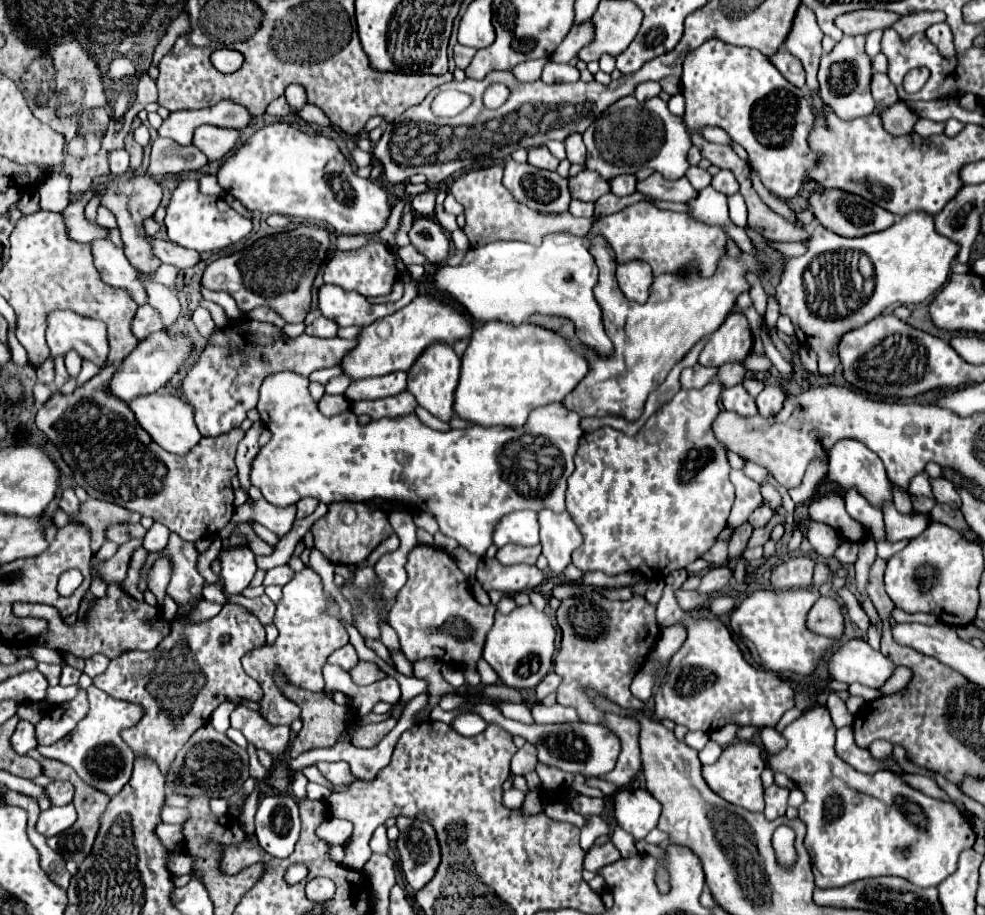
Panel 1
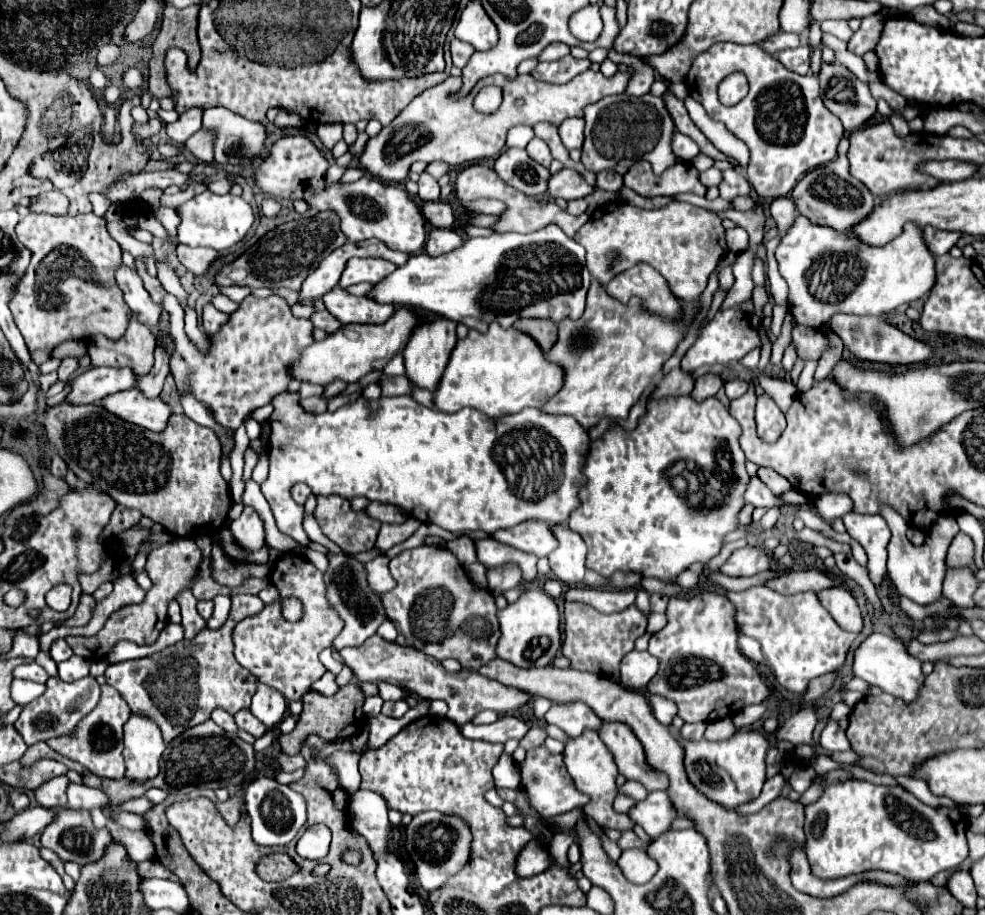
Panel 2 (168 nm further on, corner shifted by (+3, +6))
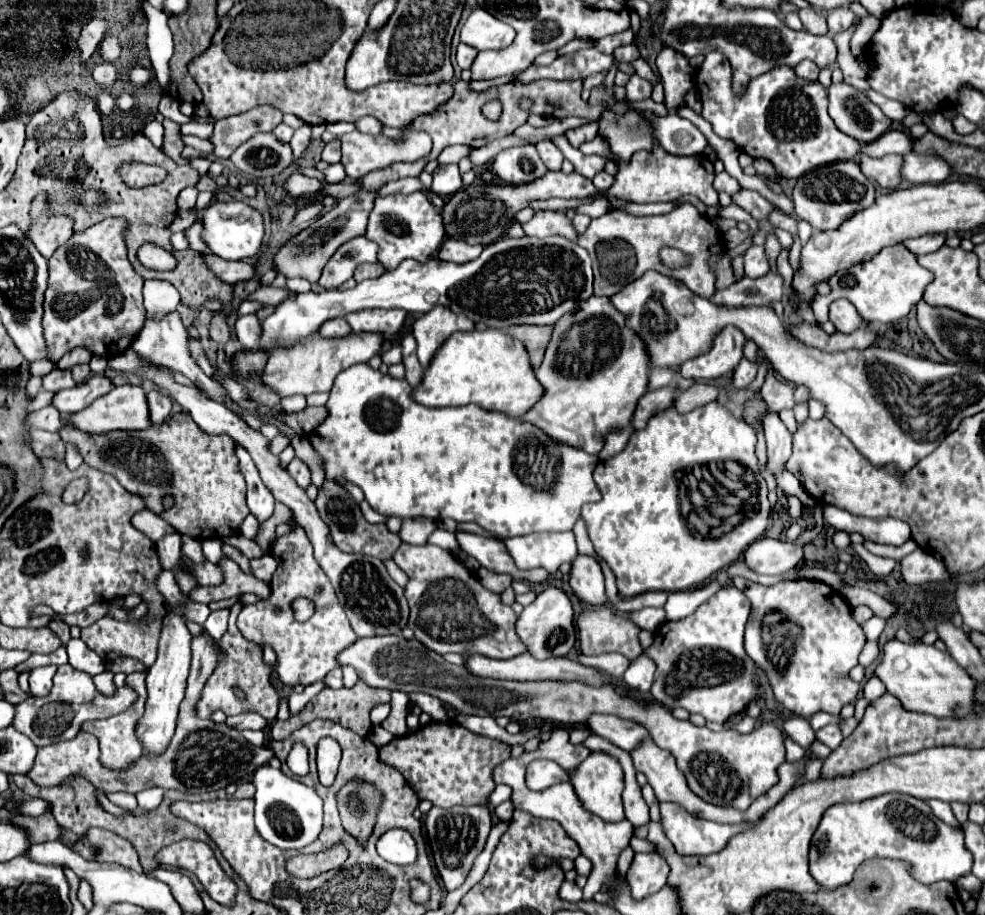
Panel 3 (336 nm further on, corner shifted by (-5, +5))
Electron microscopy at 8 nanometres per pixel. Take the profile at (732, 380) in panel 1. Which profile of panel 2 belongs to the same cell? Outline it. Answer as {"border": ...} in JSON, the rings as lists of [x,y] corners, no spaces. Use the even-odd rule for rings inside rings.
{"border":[[[706,372],[700,378],[696,378],[696,386],[692,390],[692,398],[696,398],[696,400],[710,398],[710,396],[714,396],[722,388],[722,384],[724,384],[724,380],[722,380],[720,374]]]}

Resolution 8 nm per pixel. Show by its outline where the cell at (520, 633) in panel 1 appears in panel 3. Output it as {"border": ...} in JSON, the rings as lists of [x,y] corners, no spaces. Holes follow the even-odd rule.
{"border":[[[558,587],[544,589],[534,603],[524,607],[522,615],[516,621],[516,631],[518,631],[518,637],[528,645],[528,653],[532,653],[536,659],[564,657],[574,647],[574,641],[576,641],[574,609],[566,591]]]}

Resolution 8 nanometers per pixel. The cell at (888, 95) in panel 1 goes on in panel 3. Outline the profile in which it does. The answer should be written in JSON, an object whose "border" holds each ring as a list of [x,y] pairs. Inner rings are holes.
{"border":[[[836,7],[834,11],[828,11],[828,27],[832,33],[838,33],[844,27],[850,27],[852,21],[854,21],[854,13],[848,7]]]}

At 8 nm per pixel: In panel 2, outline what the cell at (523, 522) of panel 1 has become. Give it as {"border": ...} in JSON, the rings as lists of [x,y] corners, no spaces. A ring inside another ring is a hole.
{"border":[[[536,520],[520,522],[520,526],[514,526],[514,528],[496,530],[492,536],[498,542],[514,546],[522,552],[536,554],[538,558],[548,556],[558,544],[550,526],[546,526],[546,522],[536,522]]]}

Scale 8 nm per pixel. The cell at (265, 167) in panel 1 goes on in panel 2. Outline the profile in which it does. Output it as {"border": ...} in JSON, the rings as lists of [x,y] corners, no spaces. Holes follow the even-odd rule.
{"border":[[[294,132],[282,136],[274,142],[270,154],[262,156],[262,162],[254,170],[254,184],[272,198],[304,200],[310,208],[320,212],[336,212],[340,218],[340,228],[350,242],[360,242],[366,238],[378,238],[388,248],[416,254],[426,242],[426,220],[420,208],[408,198],[406,190],[396,186],[384,186],[374,178],[362,178],[358,182],[332,182],[328,184],[330,162],[314,146],[314,142],[302,134]]]}

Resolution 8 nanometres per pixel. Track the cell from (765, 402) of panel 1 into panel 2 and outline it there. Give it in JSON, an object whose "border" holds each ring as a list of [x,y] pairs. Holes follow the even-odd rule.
{"border":[[[760,394],[756,402],[756,424],[758,424],[758,436],[774,442],[782,430],[786,428],[784,412],[776,406],[776,402],[768,394]]]}

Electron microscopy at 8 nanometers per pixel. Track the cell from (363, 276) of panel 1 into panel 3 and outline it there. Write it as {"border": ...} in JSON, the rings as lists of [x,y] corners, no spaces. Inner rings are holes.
{"border":[[[362,263],[356,271],[354,271],[354,279],[360,283],[364,279],[374,279],[380,277],[382,273],[386,273],[386,269],[380,263]]]}

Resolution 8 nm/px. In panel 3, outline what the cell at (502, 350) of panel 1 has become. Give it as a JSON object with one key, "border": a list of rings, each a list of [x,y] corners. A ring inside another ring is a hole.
{"border":[[[486,329],[486,331],[470,331],[470,333],[454,333],[446,343],[436,351],[434,359],[430,361],[428,369],[424,371],[424,377],[418,387],[412,389],[412,399],[426,407],[458,407],[458,405],[478,405],[486,411],[500,411],[510,417],[522,417],[540,397],[542,397],[542,385],[534,377],[532,365],[528,361],[526,349],[522,343],[506,335],[498,329]]]}

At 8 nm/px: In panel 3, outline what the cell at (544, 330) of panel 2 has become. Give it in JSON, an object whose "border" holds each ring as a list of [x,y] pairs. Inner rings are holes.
{"border":[[[518,325],[518,327],[506,329],[506,333],[512,339],[518,339],[526,347],[528,357],[530,357],[530,365],[534,369],[538,369],[540,363],[542,363],[546,345],[550,341],[550,335],[552,335],[552,327],[550,325],[544,325],[544,327],[538,327],[538,325]]]}

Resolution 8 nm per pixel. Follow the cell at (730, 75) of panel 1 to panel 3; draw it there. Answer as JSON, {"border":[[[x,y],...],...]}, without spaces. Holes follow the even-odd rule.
{"border":[[[710,51],[696,71],[694,77],[694,89],[700,95],[702,101],[702,117],[710,121],[716,135],[724,139],[732,139],[744,153],[752,155],[754,159],[768,159],[774,167],[780,179],[796,179],[804,175],[806,171],[824,165],[824,163],[836,163],[836,161],[848,161],[858,157],[858,147],[862,147],[856,139],[850,139],[830,119],[826,107],[828,107],[828,95],[824,87],[818,81],[804,81],[796,77],[792,67],[774,67],[758,77],[754,77],[742,95],[736,95],[732,91],[732,67],[730,61],[720,51]]]}

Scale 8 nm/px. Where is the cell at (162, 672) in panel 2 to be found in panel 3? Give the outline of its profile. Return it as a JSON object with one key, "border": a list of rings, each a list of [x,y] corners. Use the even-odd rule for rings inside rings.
{"border":[[[234,603],[230,609],[230,621],[228,621],[228,631],[224,633],[220,647],[222,647],[222,661],[216,667],[216,671],[212,673],[212,677],[206,681],[206,687],[202,691],[202,697],[198,701],[198,715],[202,719],[208,719],[210,713],[214,709],[222,709],[226,715],[238,715],[244,711],[256,711],[260,713],[268,723],[272,723],[276,719],[278,713],[278,693],[270,683],[270,671],[272,665],[264,663],[262,657],[262,647],[258,647],[256,643],[250,643],[236,627],[236,617],[240,613],[242,605]],[[234,687],[240,687],[244,691],[244,699],[238,699],[234,695]]]}

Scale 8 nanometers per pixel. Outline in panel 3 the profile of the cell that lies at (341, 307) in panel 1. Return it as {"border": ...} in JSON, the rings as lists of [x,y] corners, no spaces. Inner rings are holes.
{"border":[[[366,309],[346,315],[354,333],[382,333],[384,339],[392,341],[404,327],[406,311],[402,309]]]}

